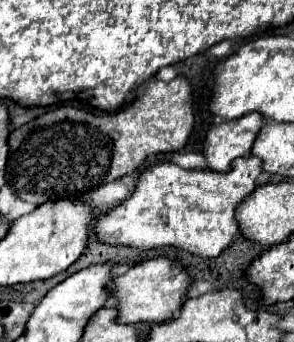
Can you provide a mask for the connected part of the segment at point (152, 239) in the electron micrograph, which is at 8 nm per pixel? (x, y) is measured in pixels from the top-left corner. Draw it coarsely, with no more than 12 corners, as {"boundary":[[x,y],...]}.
{"boundary":[[172,162],[96,218],[98,242],[214,258],[262,162],[230,172]]}

